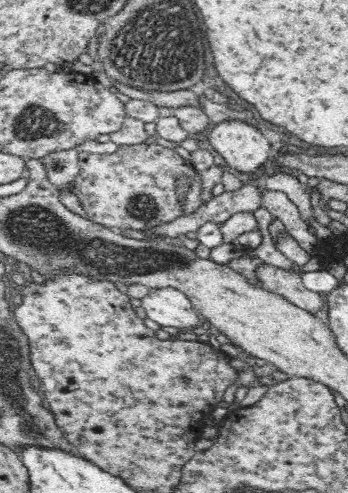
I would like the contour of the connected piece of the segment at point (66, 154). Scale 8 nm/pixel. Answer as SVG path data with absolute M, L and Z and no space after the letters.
M72 148L64 151L54 151L40 157L47 178L60 190L74 181L80 173L77 151Z

